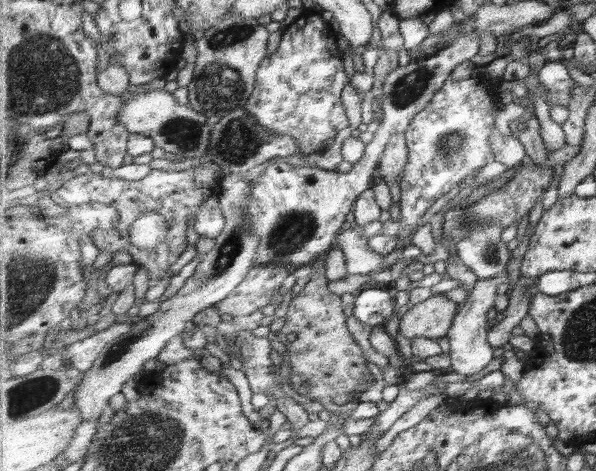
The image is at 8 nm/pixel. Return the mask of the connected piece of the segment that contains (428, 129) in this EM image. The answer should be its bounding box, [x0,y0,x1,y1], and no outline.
[398,73,505,241]

